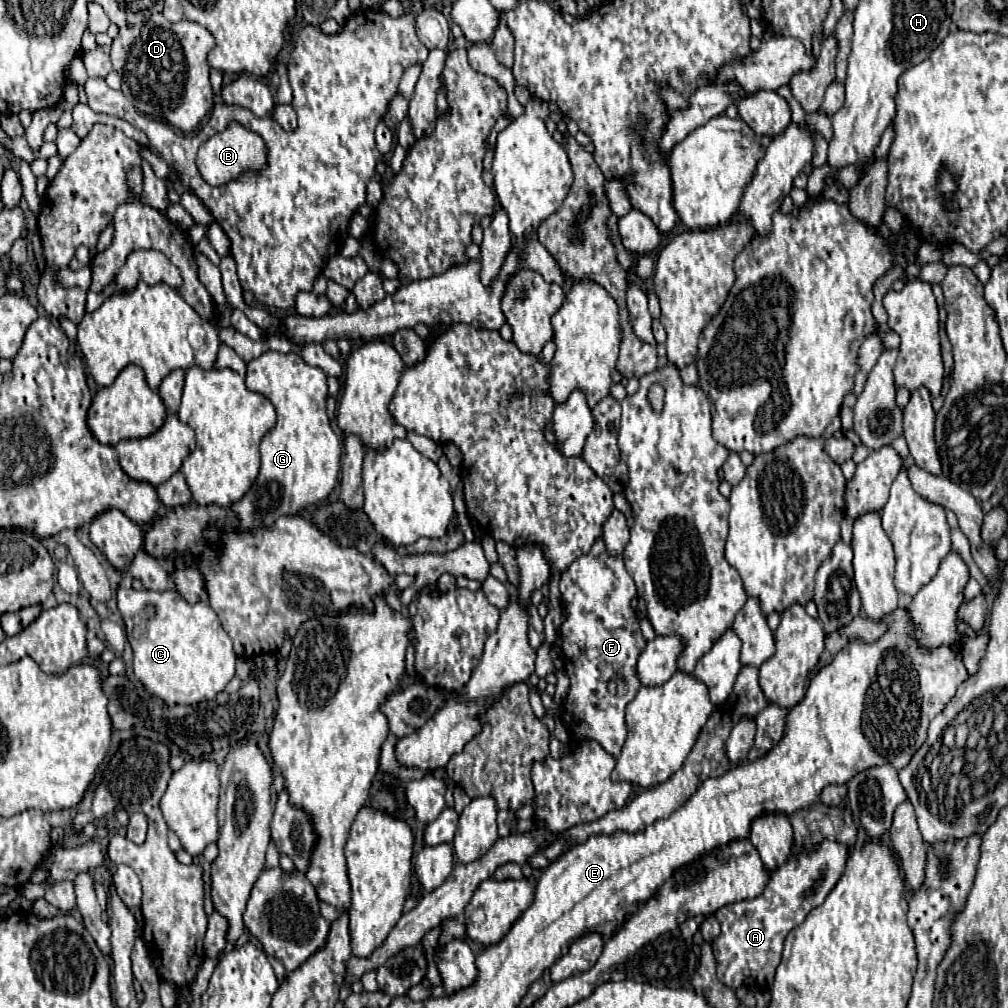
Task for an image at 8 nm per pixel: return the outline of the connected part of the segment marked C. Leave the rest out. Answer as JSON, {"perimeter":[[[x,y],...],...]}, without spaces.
{"perimeter":[[[117,589],[117,607],[133,647],[135,677],[167,705],[193,705],[213,699],[235,675],[235,651],[215,611],[207,603],[189,605],[177,591]]]}

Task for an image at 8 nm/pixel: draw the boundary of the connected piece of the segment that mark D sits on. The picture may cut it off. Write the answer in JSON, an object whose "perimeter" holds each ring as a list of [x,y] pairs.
{"perimeter":[[[153,13],[141,27],[125,27],[111,45],[113,69],[123,77],[121,91],[133,105],[155,121],[167,121],[183,133],[199,127],[213,109],[213,89],[209,83],[207,55],[215,47],[213,35],[199,23],[169,23],[161,13]]]}

